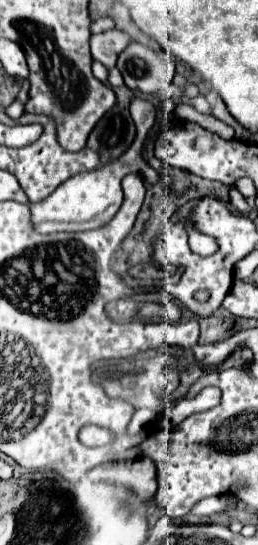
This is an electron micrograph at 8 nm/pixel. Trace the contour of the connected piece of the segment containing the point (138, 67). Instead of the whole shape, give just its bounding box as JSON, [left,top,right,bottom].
[119,42,175,94]

